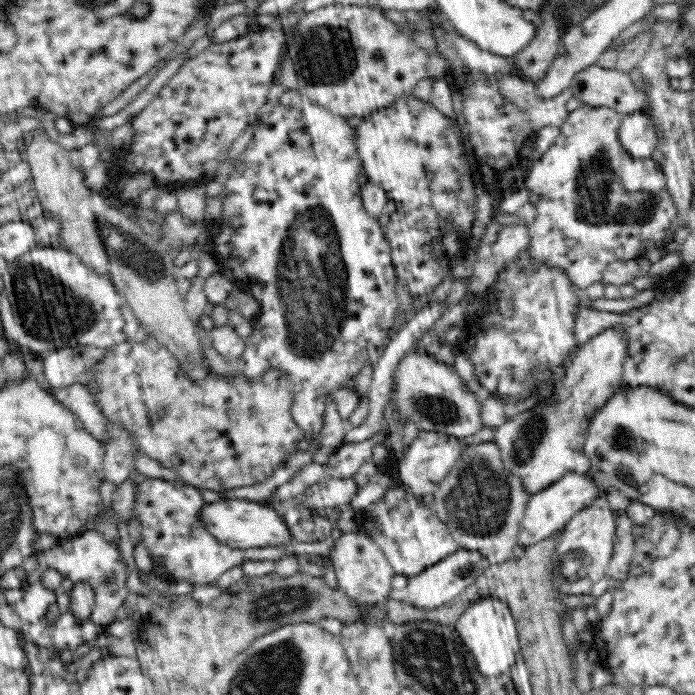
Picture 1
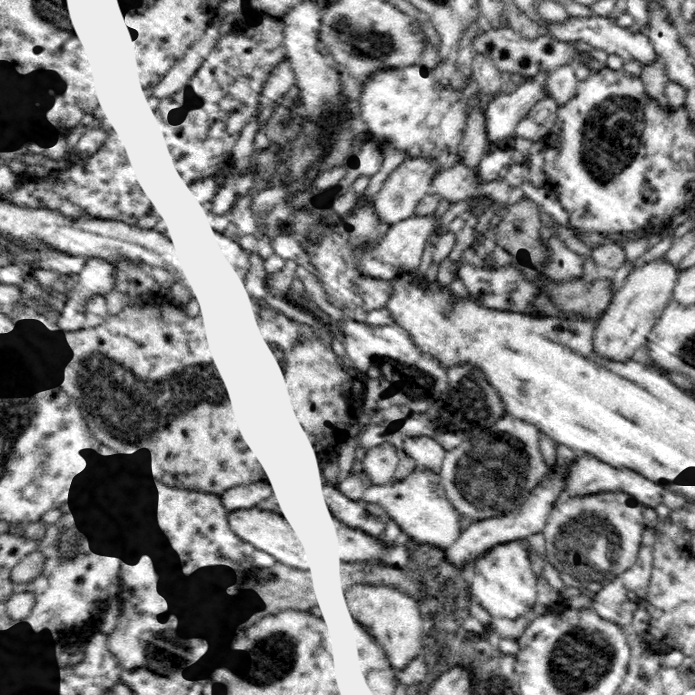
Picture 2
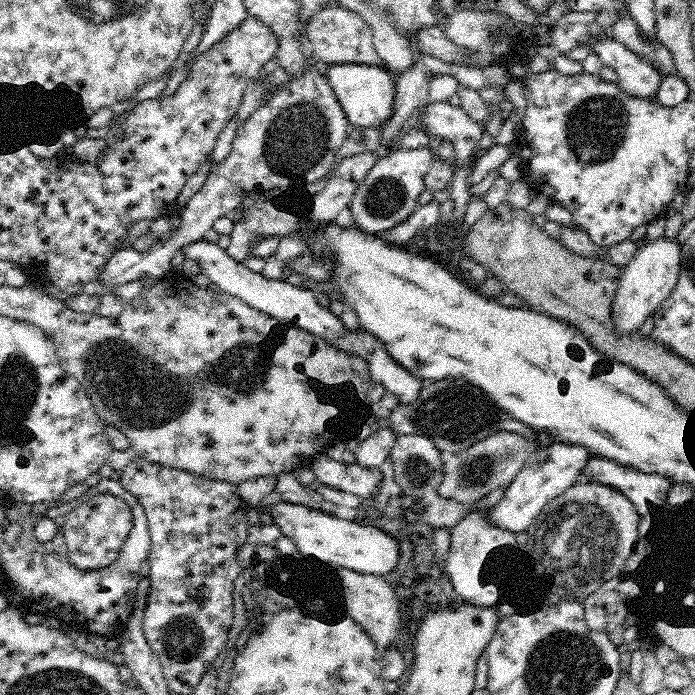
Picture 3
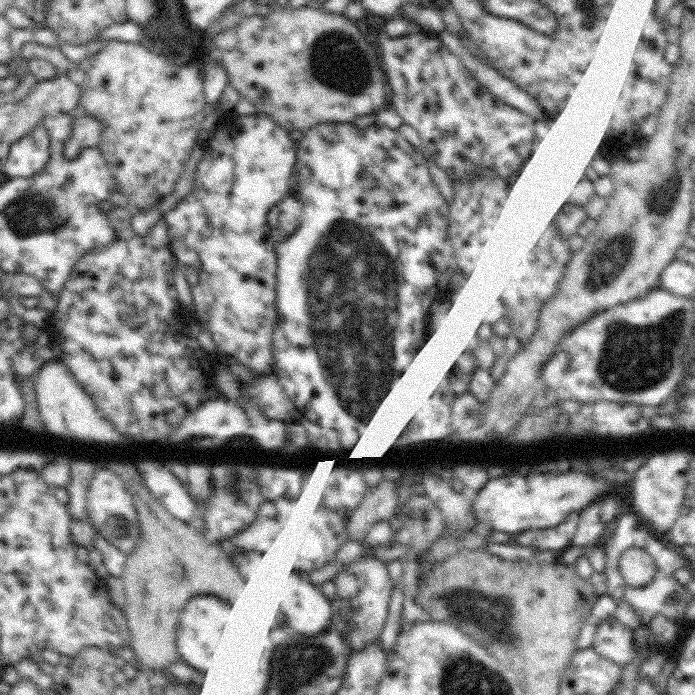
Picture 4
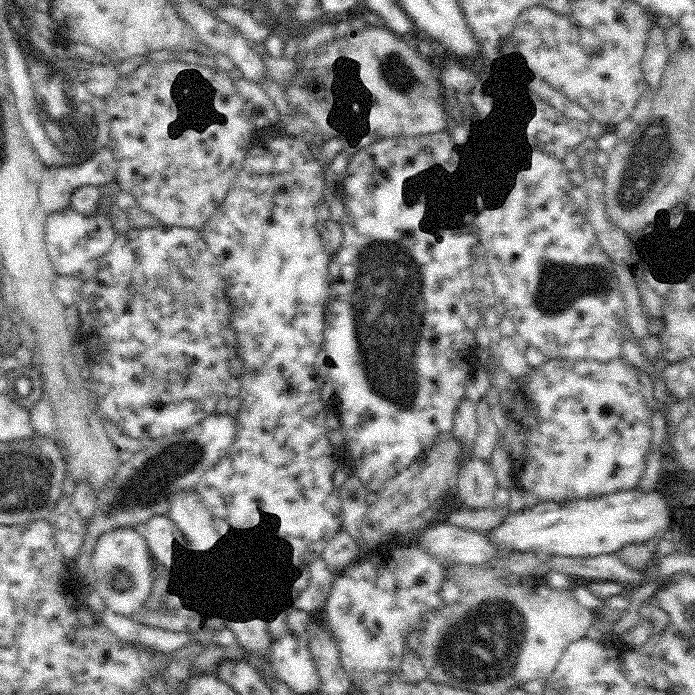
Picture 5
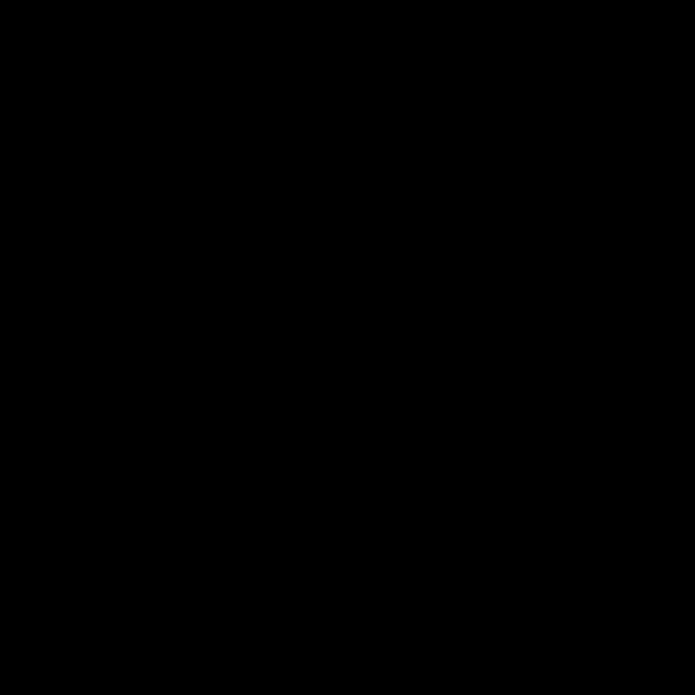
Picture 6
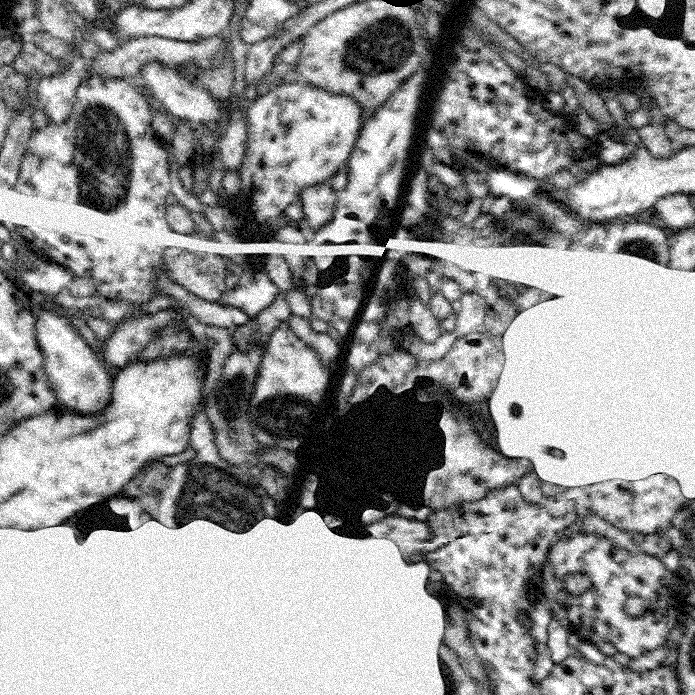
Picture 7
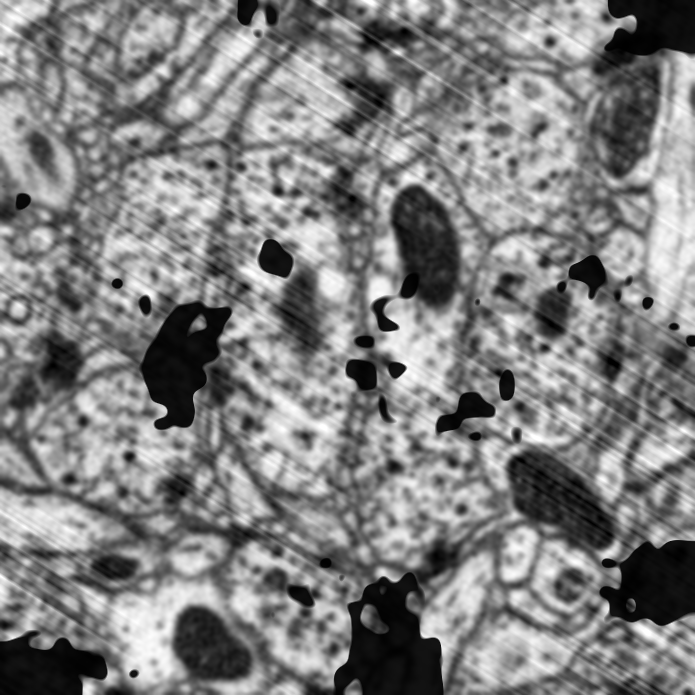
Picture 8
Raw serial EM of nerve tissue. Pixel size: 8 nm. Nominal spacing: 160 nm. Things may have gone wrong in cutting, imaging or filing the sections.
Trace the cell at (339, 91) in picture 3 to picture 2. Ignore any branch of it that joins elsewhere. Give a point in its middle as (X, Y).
(404, 109)

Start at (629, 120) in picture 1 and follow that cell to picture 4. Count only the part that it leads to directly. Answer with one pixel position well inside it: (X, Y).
(27, 157)

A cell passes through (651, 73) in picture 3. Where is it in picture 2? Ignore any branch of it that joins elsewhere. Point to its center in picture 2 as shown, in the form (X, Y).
(601, 33)

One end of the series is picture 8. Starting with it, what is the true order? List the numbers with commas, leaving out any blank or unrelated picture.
8, 5, 4, 1, 7, 2, 3

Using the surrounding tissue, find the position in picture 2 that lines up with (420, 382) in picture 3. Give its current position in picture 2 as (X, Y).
(431, 378)

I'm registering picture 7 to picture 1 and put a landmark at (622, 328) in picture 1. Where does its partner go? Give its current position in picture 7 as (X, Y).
(65, 359)

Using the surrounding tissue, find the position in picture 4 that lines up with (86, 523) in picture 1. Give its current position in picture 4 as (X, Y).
(640, 498)

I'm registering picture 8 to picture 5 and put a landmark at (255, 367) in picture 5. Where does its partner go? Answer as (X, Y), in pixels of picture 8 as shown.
(439, 367)

